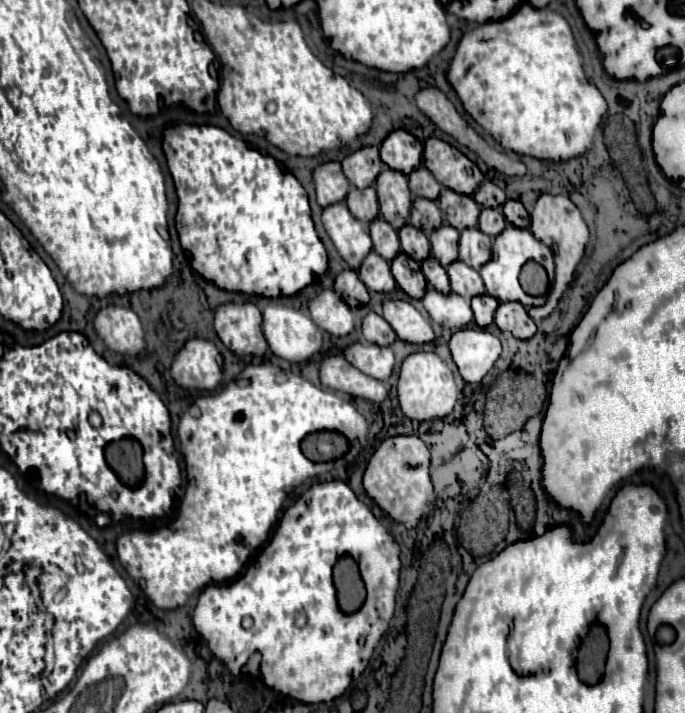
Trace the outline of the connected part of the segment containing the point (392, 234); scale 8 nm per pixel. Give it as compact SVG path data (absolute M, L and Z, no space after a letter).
M379 216L377 220L373 220L369 224L369 234L373 240L375 252L379 256L383 256L387 262L391 262L395 258L395 254L399 254L401 242L399 242L397 230L389 222L383 222L383 216Z

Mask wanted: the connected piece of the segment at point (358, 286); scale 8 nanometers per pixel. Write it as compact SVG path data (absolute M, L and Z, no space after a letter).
M345 270L335 280L335 292L347 302L351 308L359 308L369 304L369 292L365 284L359 280L355 270Z

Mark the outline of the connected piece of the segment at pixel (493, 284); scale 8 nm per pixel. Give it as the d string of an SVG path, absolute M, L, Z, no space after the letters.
M509 224L497 238L495 238L495 244L493 244L493 256L491 260L481 268L481 278L485 282L485 290L489 296L493 296L495 300L499 302L509 302L509 300L515 300L515 302L521 302L525 308L529 306L541 306L545 302L545 296L539 296L539 298L533 298L529 294L523 292L517 276L519 276L519 270L525 262L529 260L537 260L539 264L543 264L545 268L553 268L553 254L551 250L539 242L529 228L515 228L513 224Z

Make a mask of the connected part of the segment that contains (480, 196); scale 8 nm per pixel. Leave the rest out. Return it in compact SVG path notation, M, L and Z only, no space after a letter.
M489 180L479 186L479 190L473 194L473 198L481 208L501 208L507 200L505 192Z

